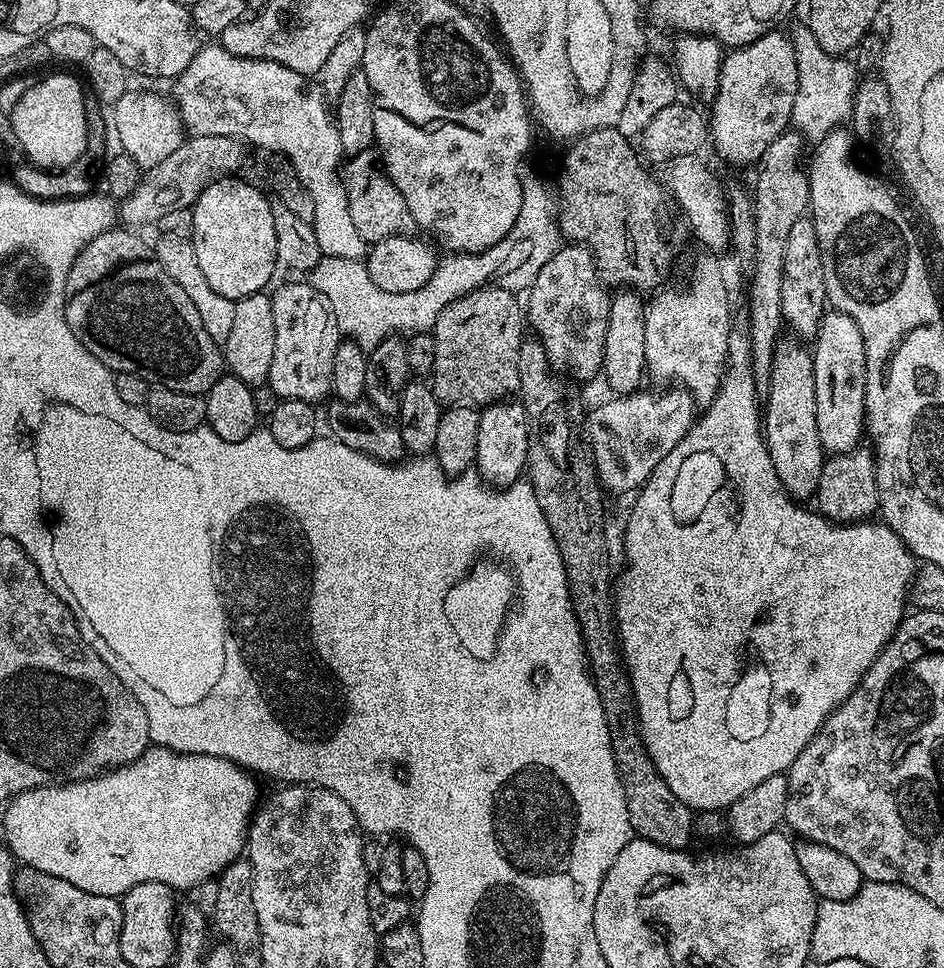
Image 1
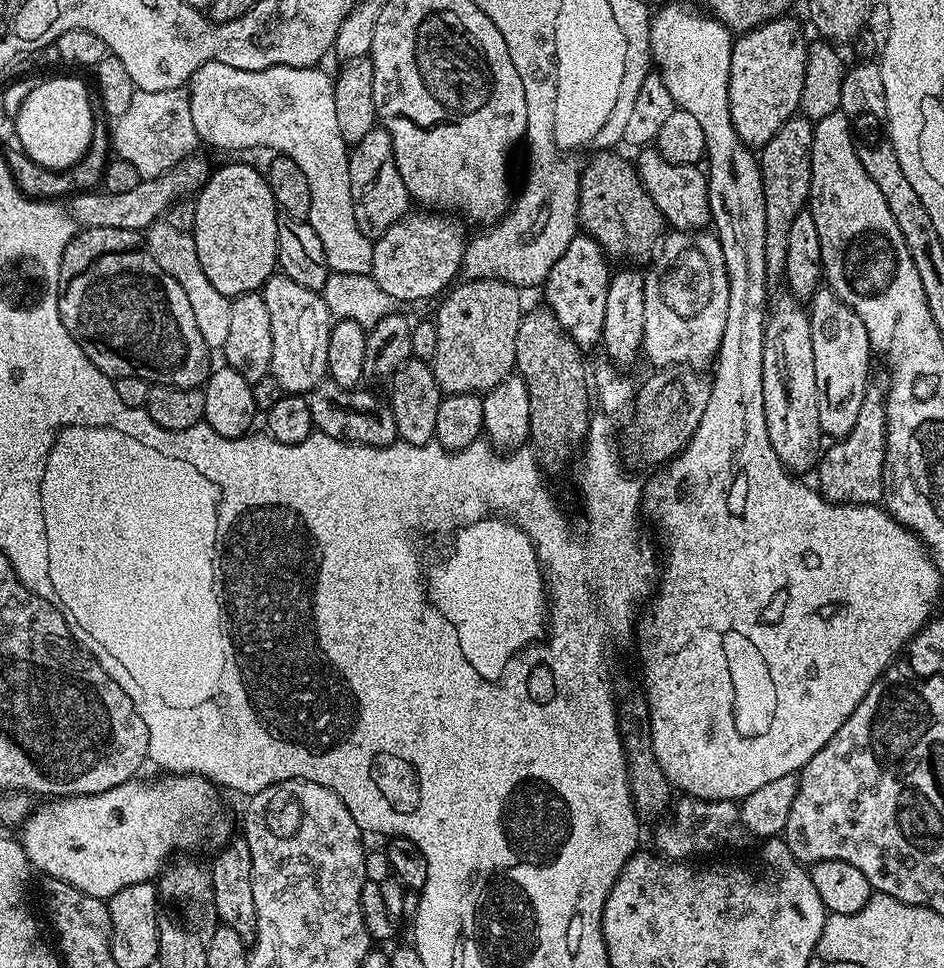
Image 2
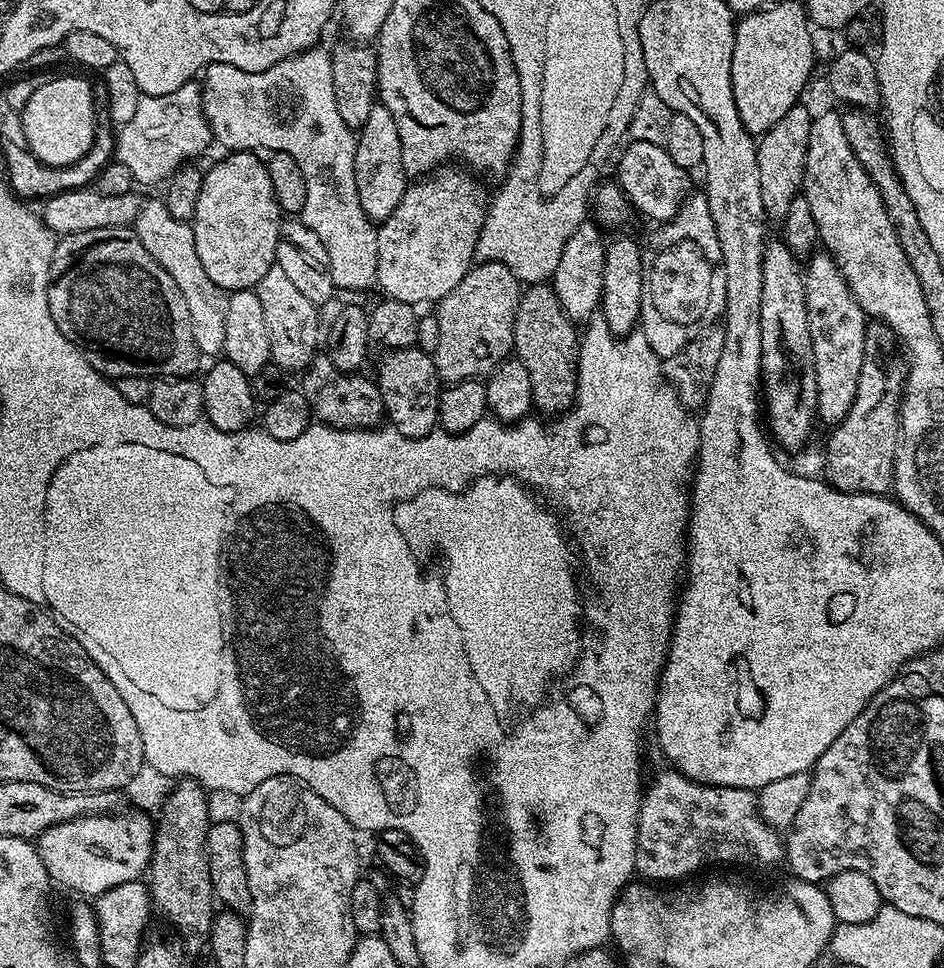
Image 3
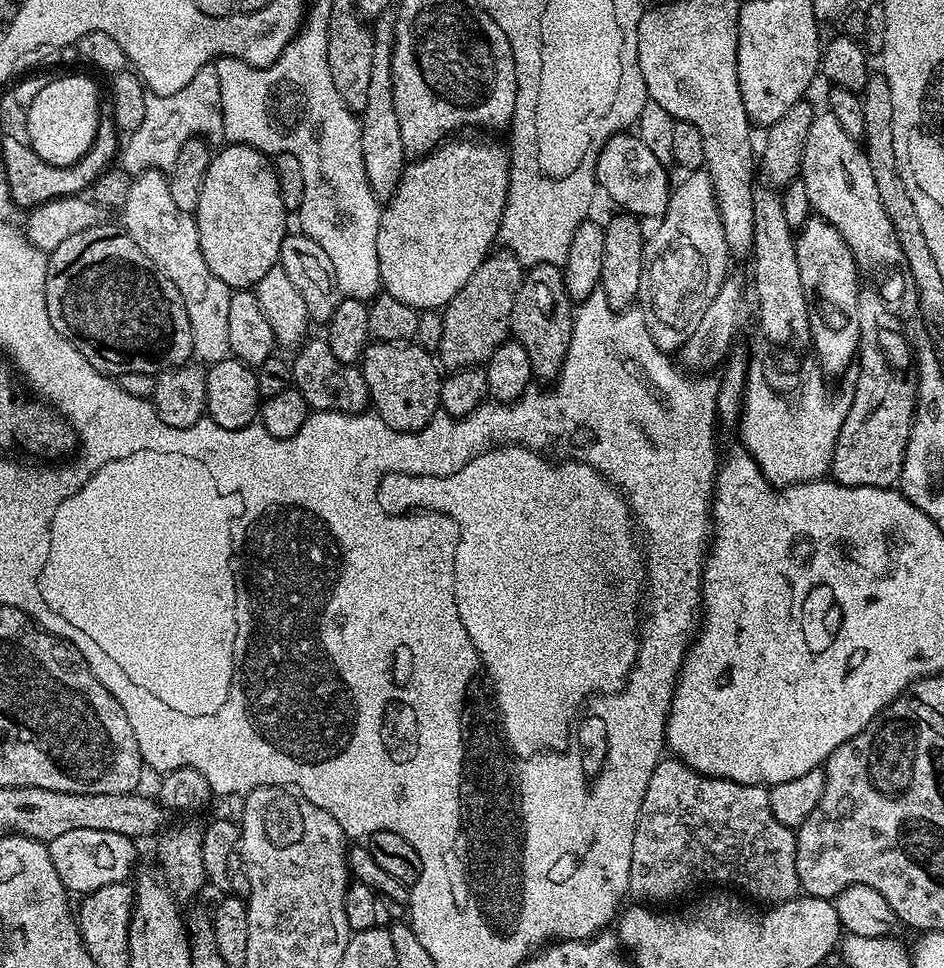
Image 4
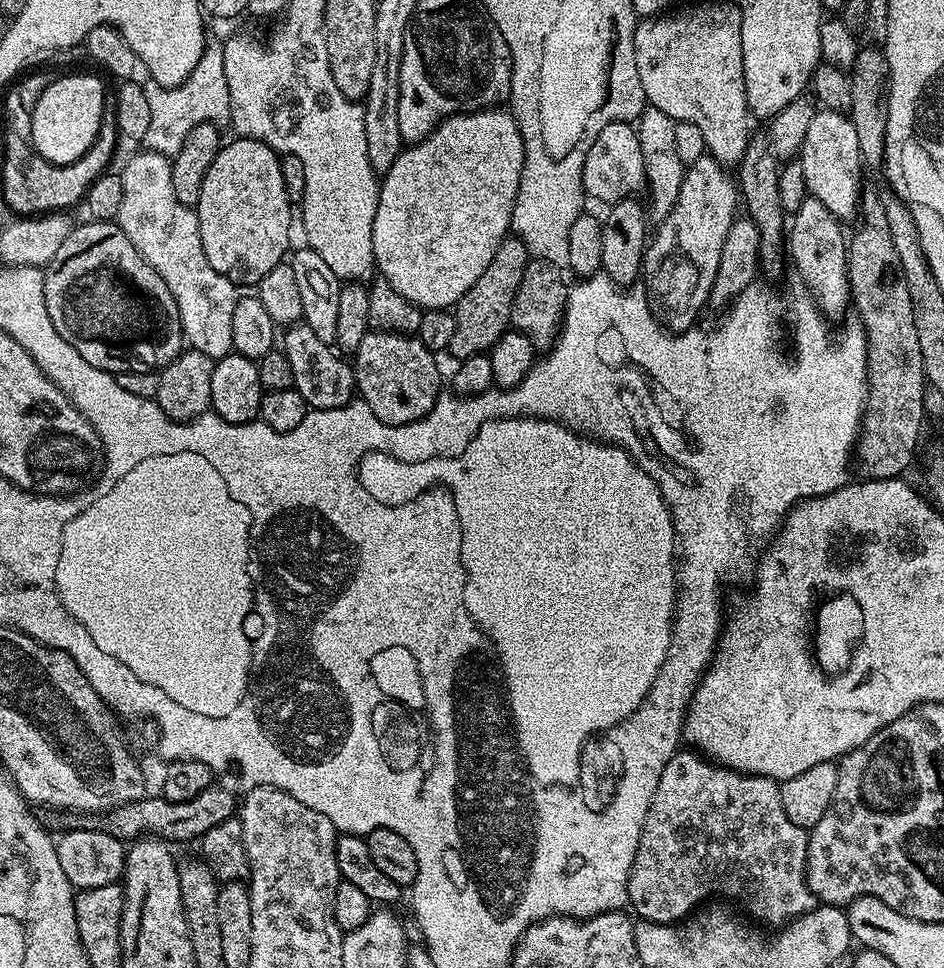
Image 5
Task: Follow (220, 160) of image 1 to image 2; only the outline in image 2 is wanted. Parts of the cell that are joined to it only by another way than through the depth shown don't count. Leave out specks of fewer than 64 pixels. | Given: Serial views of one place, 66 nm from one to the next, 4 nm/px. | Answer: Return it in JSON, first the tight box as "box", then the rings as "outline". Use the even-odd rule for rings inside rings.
{"box":[70,154,210,232],"outline":[[[200,154],[187,156],[170,170],[166,170],[153,180],[141,179],[134,190],[126,190],[126,194],[110,194],[103,190],[81,192],[71,197],[72,212],[70,216],[81,229],[113,228],[114,230],[130,230],[140,232],[147,230],[151,224],[161,219],[173,204],[192,198],[204,187],[210,175],[210,167]]]}

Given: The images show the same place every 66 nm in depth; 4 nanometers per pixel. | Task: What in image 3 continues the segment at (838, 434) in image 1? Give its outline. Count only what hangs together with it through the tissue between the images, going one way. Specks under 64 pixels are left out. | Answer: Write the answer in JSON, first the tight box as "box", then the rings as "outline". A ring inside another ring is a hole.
{"box":[803,253,869,426],"outline":[[[813,253],[808,262],[803,269],[804,293],[818,390],[816,416],[824,419],[828,426],[835,426],[846,418],[850,406],[854,406],[854,394],[858,394],[858,374],[862,374],[862,354],[866,342],[864,331],[869,321],[829,254]]]}

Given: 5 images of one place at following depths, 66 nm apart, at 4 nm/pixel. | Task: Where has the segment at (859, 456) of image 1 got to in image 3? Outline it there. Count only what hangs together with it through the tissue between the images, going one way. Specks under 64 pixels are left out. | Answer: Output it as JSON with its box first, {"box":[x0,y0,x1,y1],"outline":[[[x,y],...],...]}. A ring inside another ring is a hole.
{"box":[823,322,905,496],"outline":[[[883,322],[869,323],[864,331],[866,342],[862,354],[862,374],[858,374],[858,394],[854,394],[854,406],[842,418],[842,422],[831,429],[828,445],[824,448],[823,479],[832,488],[850,494],[874,494],[882,496],[893,491],[892,475],[896,461],[896,447],[900,444],[900,397],[904,394],[905,369],[902,360],[896,357],[898,341],[896,335]]]}

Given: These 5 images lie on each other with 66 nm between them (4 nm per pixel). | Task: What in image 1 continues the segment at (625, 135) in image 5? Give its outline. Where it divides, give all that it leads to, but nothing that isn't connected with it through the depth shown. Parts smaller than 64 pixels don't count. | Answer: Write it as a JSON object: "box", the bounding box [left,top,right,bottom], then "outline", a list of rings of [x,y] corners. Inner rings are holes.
{"box":[663,156,730,254],"outline":[[[683,156],[667,165],[663,183],[676,201],[693,237],[696,236],[705,244],[705,249],[720,254],[724,247],[730,244],[730,221],[726,203],[726,188],[720,185],[720,180],[696,156]]]}

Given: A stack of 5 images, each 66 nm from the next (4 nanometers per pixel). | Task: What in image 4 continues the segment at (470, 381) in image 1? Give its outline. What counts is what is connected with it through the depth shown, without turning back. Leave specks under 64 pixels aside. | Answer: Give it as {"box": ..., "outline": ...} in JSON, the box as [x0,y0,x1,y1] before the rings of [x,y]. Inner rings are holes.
{"box":[438,250,525,370],"outline":[[[507,250],[493,251],[474,270],[470,282],[454,294],[454,298],[449,304],[445,304],[442,309],[444,321],[442,322],[442,342],[438,349],[438,360],[445,369],[455,370],[458,368],[475,368],[487,365],[488,360],[502,346],[504,341],[509,339],[512,327],[512,311],[514,310],[514,298],[520,289],[520,283],[524,281],[525,265],[518,262],[518,258],[513,252]]]}

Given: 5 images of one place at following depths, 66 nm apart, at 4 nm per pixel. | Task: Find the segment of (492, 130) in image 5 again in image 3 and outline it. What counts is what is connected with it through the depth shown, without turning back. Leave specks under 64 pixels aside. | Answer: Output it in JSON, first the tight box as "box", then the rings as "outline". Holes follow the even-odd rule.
{"box":[376,166,486,306],"outline":[[[441,166],[435,172],[409,183],[394,214],[390,214],[390,218],[383,220],[376,228],[378,238],[376,284],[384,291],[383,295],[387,299],[406,302],[413,306],[428,303],[431,305],[433,302],[439,302],[446,294],[450,294],[450,290],[454,290],[454,286],[462,282],[462,278],[476,260],[478,234],[484,225],[486,211],[486,196],[484,200],[484,192],[476,183],[477,177],[460,166]]]}

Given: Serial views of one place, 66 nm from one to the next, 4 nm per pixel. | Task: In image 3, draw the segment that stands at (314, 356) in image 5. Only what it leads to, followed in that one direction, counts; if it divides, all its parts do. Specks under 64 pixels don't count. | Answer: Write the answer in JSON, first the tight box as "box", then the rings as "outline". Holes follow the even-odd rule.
{"box":[302,354,385,428],"outline":[[[318,354],[302,373],[304,385],[302,391],[306,402],[310,402],[313,417],[321,424],[329,424],[331,428],[375,428],[385,419],[382,394],[376,388],[375,379],[364,377],[364,374],[353,374],[338,370],[334,362],[330,362],[327,354]]]}

